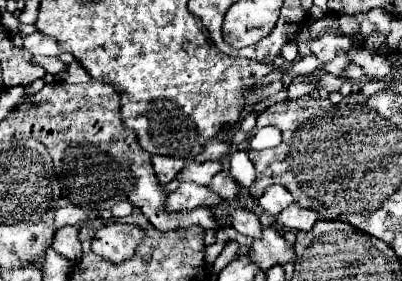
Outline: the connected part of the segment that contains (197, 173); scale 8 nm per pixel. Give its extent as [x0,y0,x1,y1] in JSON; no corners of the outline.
[164,161,222,193]

